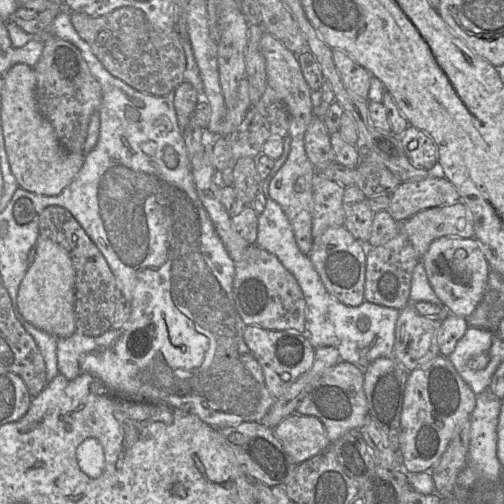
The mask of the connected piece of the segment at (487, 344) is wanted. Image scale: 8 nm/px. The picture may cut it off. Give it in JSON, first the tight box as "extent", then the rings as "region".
{"extent":[448,325,494,375],"region":[[[469,325],[464,336],[457,342],[456,347],[448,359],[455,369],[468,372],[473,375],[473,369],[469,368],[467,361],[479,354],[487,353],[493,342],[494,333],[488,329],[481,329]]]}

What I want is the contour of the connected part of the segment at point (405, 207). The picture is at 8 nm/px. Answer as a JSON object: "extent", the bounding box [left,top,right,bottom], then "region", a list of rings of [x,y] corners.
{"extent":[387,175,460,223],"region":[[[433,175],[402,182],[390,195],[387,212],[397,222],[403,223],[420,211],[453,205],[460,200],[458,190],[448,179]]]}

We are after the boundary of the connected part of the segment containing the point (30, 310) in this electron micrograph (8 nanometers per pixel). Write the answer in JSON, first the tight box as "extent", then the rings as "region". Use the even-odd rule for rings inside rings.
{"extent":[17,236,76,339],"region":[[[39,236],[36,257],[27,268],[17,293],[17,307],[23,317],[36,328],[57,339],[76,333],[75,271],[66,250],[56,242]]]}

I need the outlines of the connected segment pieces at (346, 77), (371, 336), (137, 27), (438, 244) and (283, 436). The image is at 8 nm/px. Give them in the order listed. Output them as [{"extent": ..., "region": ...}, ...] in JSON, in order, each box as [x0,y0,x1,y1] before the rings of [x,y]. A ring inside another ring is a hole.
[{"extent":[333,50,373,100],"region":[[[333,50],[333,60],[344,86],[362,100],[368,100],[373,75],[339,50]]]},{"extent":[256,198,400,369],"region":[[[267,198],[263,211],[258,215],[256,245],[275,255],[296,278],[306,301],[306,330],[311,344],[317,347],[335,347],[341,360],[364,369],[374,360],[393,356],[395,326],[400,311],[364,301],[360,306],[347,306],[333,297],[307,255],[298,247],[293,228],[281,206]]]},{"extent":[70,6,187,96],"region":[[[126,6],[101,16],[71,12],[70,19],[106,70],[132,88],[146,94],[167,96],[185,81],[187,58],[181,34],[175,28],[168,32],[154,29],[142,10]]]},{"extent":[420,236,489,317],"region":[[[443,236],[432,242],[420,261],[431,287],[450,314],[469,317],[488,288],[489,263],[475,238]]]},{"extent":[273,413,331,464],"region":[[[294,413],[273,431],[296,464],[323,452],[331,444],[323,424],[314,416]]]}]

